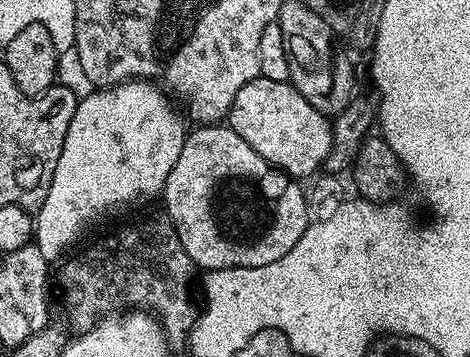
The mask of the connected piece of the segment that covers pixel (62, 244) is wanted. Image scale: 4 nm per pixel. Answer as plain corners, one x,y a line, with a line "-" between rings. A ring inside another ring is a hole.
130,81
127,83
119,83
117,86
108,89
90,90
90,95
86,99
84,96
78,102
77,112
75,113
75,117
71,117
71,125
67,129
67,137
63,141
63,153
59,157
59,161
55,165
55,173
51,177
51,189
47,189
47,197
35,211
35,242
39,253
43,253
45,259
50,261
60,260
66,254
66,252
64,253
65,247
71,246
84,233
85,226
88,223
93,223
100,215
107,214
109,207
115,206
116,203
137,203
140,201
141,195
153,195
156,191
158,194
159,189
164,188
165,178
169,176
171,169
175,169
175,161
179,161
179,153
183,153
183,145
185,143
183,140
183,132
186,130
186,120
184,118
181,120
173,112
173,107
169,104
168,97
160,89
162,90
153,81

